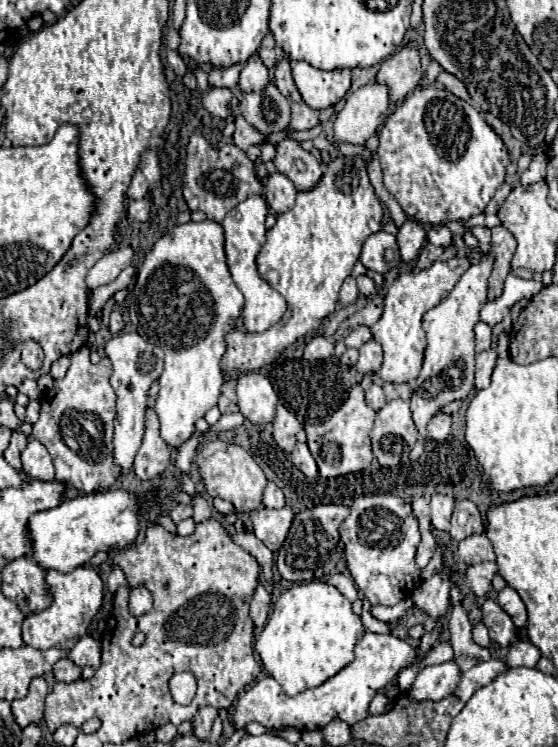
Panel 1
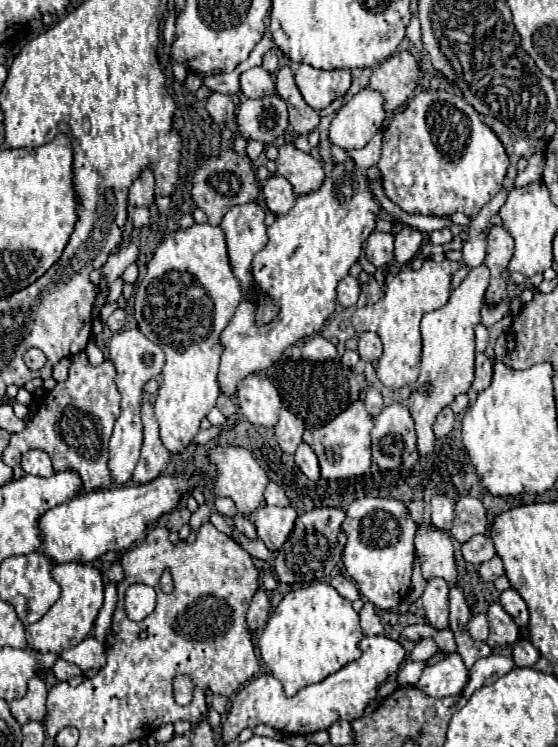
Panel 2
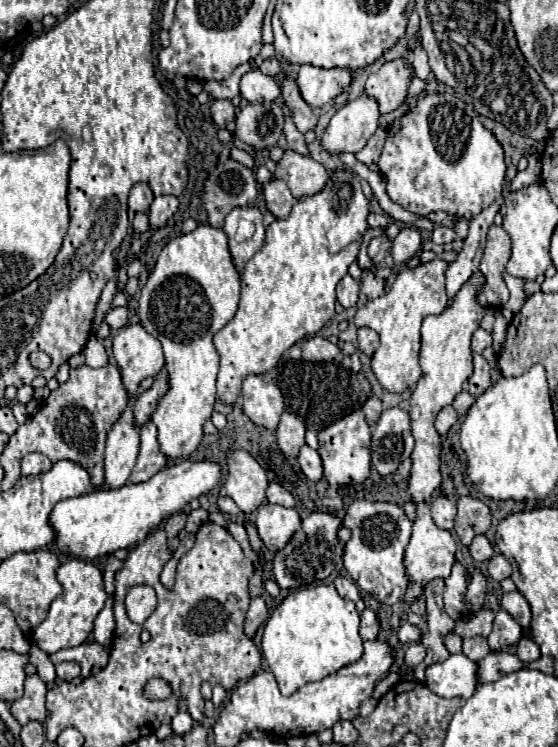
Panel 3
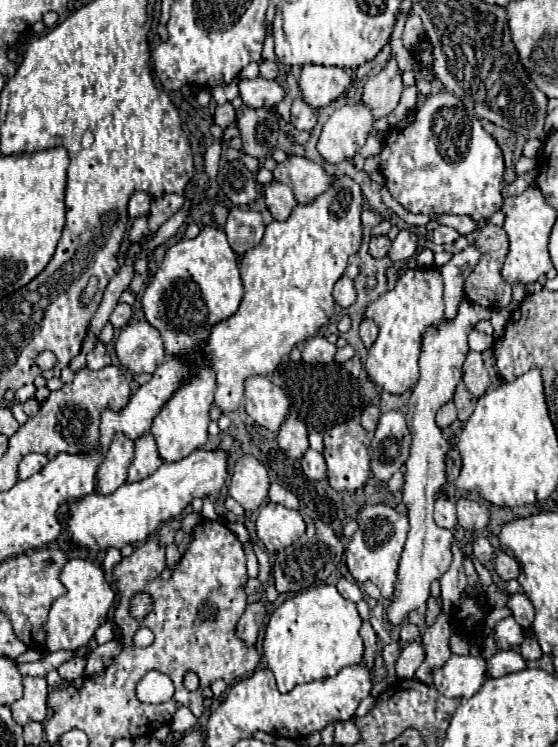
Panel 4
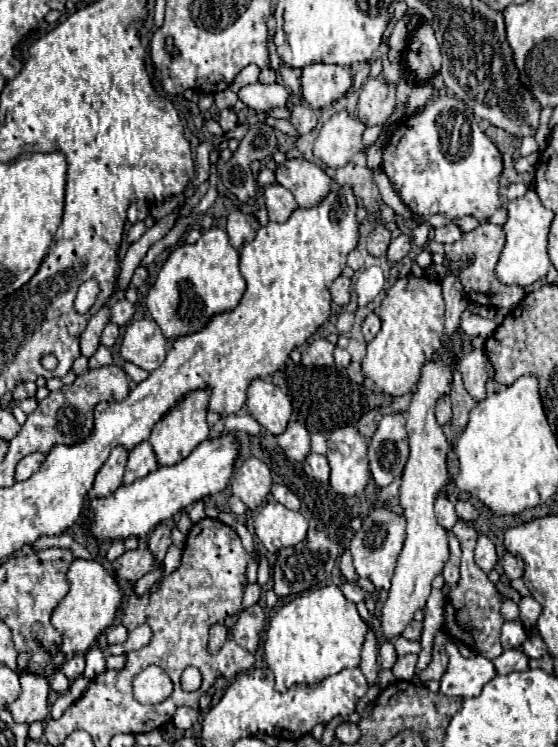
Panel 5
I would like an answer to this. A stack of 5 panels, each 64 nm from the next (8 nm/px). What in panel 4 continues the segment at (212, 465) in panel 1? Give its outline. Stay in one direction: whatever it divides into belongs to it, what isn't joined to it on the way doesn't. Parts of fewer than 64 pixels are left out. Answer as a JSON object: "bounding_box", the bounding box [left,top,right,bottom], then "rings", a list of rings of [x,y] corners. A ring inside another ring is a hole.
{"bounding_box":[228,456,268,512],"rings":[[[242,456],[232,472],[228,494],[242,504],[246,512],[252,512],[268,498],[268,470],[254,456]]]}

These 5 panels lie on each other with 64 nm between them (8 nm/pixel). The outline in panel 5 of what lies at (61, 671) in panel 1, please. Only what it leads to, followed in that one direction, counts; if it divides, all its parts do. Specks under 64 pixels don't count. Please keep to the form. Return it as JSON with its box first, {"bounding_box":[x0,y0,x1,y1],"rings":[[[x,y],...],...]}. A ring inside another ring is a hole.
{"bounding_box":[62,654,84,680],"rings":[[[78,654],[78,656],[72,656],[70,660],[66,660],[64,666],[62,666],[62,672],[66,674],[68,680],[76,680],[78,676],[82,676],[82,672],[84,672],[84,656]]]}

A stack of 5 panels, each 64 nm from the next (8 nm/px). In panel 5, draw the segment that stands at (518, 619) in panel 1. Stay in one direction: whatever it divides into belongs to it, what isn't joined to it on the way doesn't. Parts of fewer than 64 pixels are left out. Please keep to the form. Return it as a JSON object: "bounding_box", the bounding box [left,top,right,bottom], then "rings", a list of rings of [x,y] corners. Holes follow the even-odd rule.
{"bounding_box":[518,596,542,628],"rings":[[[532,596],[522,598],[518,604],[520,604],[520,622],[524,624],[524,628],[532,628],[542,612],[542,606]]]}

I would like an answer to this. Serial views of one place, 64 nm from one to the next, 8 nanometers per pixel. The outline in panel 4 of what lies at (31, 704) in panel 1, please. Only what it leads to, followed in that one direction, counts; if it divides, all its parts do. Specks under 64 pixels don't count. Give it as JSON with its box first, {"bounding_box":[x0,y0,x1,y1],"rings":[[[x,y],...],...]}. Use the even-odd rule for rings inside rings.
{"bounding_box":[10,676,48,726],"rings":[[[24,676],[22,684],[24,684],[24,696],[10,706],[14,720],[20,726],[26,726],[28,722],[44,722],[48,716],[48,706],[46,706],[48,684],[46,684],[46,680],[34,678],[34,676]]]}

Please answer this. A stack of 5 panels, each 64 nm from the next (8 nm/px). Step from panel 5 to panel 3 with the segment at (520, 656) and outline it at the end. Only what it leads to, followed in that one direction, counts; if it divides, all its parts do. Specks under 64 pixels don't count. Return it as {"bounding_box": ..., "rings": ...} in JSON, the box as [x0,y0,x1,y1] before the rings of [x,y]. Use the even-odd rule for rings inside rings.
{"bounding_box":[478,652,524,684],"rings":[[[490,652],[486,658],[482,658],[478,662],[478,666],[480,666],[478,682],[486,684],[486,682],[500,680],[508,672],[520,670],[524,664],[520,662],[520,658],[516,654],[510,654],[510,652]]]}

